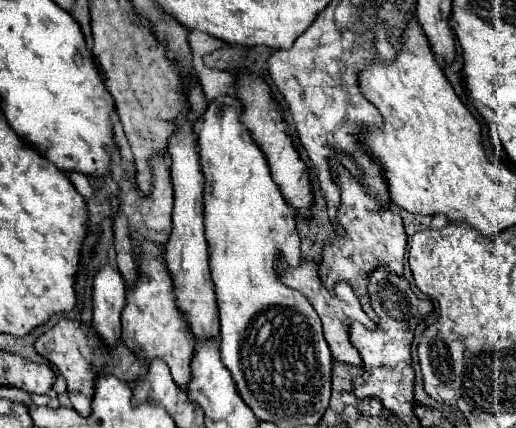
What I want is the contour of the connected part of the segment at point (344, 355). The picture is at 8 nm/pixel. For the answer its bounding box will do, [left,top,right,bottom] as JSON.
[282,260,376,366]

